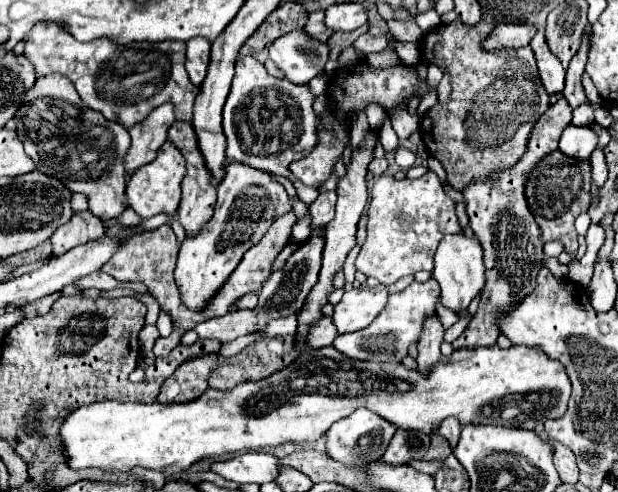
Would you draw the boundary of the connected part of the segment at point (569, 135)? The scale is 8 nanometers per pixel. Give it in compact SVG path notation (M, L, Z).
M567 126L559 140L559 150L575 160L587 160L597 146L597 134L589 126Z

